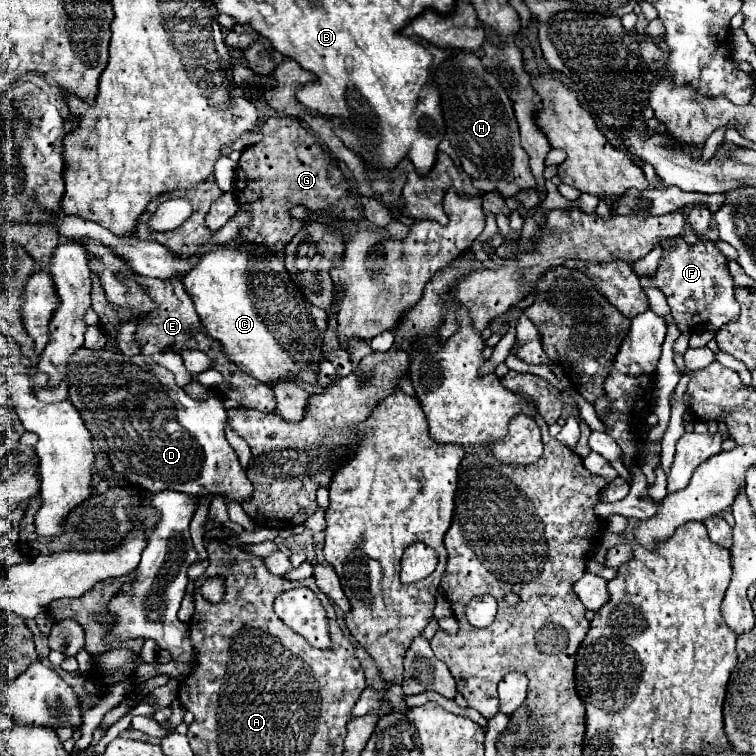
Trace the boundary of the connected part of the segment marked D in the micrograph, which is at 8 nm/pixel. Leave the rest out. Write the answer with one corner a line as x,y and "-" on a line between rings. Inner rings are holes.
84,346
72,356
66,384
70,390
70,402
80,410
94,442
108,454
112,468
136,488
148,492
176,490
188,496
226,496
240,504
252,496
254,486
246,478
236,452
224,438
226,408
222,406
222,398
214,396
212,390
208,400
194,400
176,386
174,374
158,366
150,356
124,356
110,348
86,350

